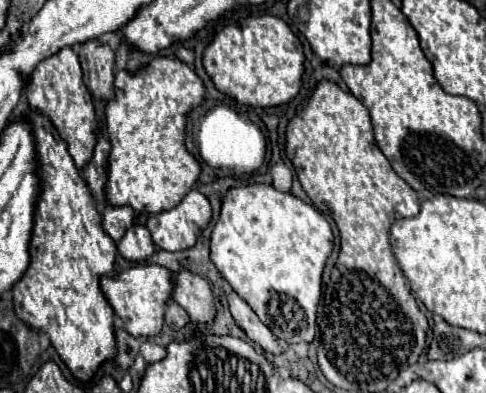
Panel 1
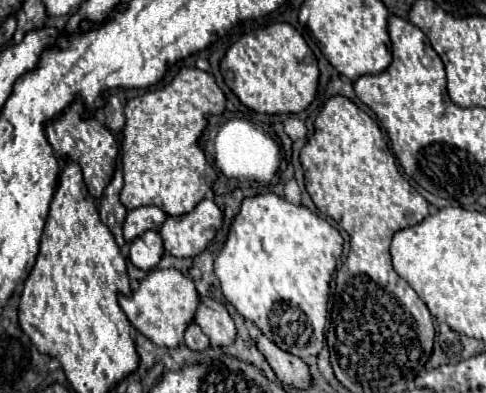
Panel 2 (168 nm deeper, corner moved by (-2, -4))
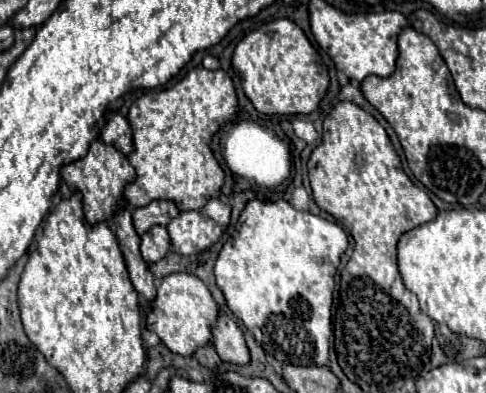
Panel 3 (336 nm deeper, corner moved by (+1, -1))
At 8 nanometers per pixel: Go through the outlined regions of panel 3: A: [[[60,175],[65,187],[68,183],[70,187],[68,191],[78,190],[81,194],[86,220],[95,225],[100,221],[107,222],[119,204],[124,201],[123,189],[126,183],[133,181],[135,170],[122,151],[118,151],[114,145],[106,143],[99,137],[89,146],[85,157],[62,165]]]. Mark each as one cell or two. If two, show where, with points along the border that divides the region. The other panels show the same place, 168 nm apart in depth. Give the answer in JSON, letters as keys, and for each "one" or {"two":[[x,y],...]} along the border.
{"A":"one"}

